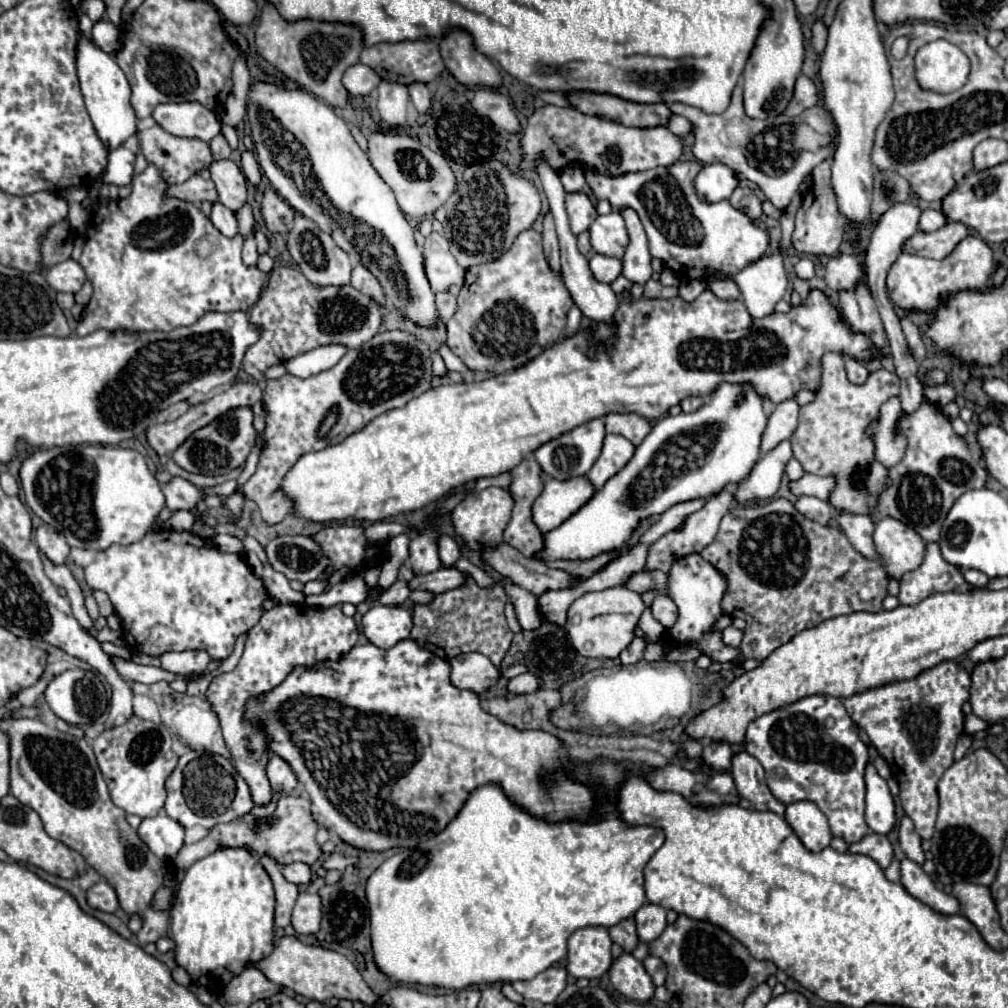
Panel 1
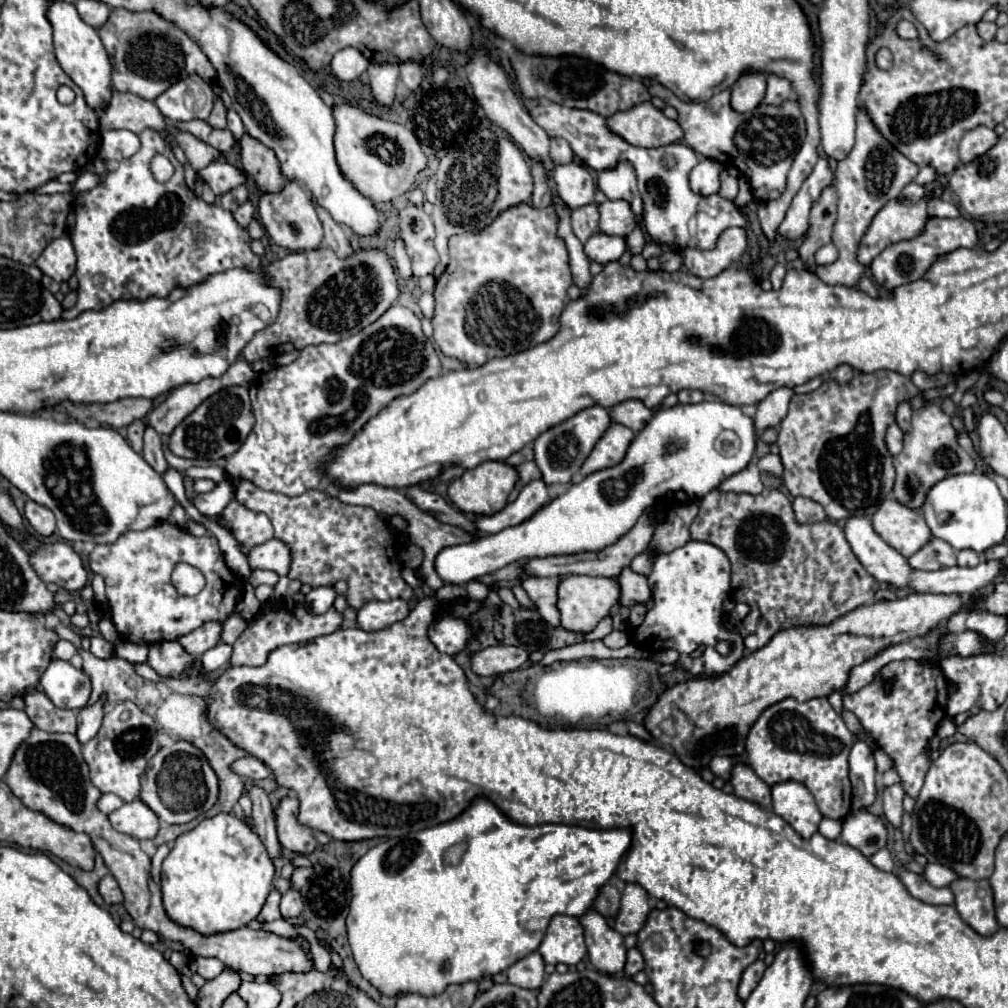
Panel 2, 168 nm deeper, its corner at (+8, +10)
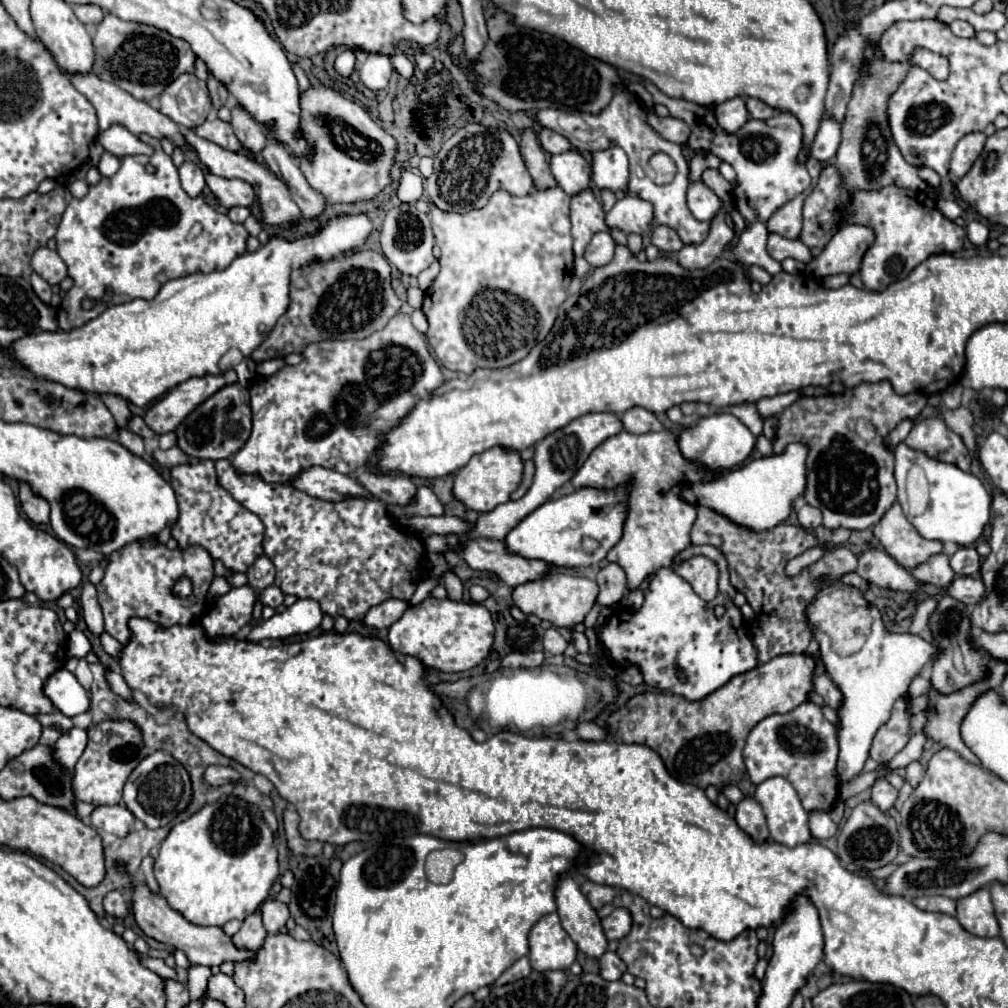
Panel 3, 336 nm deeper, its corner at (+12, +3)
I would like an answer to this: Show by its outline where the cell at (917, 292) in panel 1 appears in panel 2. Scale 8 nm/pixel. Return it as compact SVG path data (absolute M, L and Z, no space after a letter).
M932 217L920 237L916 237L912 241L900 241L896 245L886 247L870 263L872 277L884 289L894 291L900 285L906 285L906 283L912 283L912 281L918 281L920 277L924 277L924 273L932 267L932 263L938 257L942 257L946 253L952 253L956 249L962 249L962 247L964 249L974 249L976 245L978 245L978 233L976 233L976 227L974 227L974 223L970 219L964 219L964 217L956 217L956 219L936 219L936 217Z

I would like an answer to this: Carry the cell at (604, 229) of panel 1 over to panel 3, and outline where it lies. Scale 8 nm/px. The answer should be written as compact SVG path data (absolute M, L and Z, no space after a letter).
M626 194L624 198L616 200L612 210L606 214L606 224L610 228L620 228L626 234L630 232L644 234L646 230L652 228L652 218L654 208L648 200Z

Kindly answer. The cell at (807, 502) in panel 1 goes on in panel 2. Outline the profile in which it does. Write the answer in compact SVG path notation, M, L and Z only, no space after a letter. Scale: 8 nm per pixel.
M796 497L794 499L794 511L796 511L796 517L800 523L812 523L812 521L824 521L826 519L824 509L808 497Z

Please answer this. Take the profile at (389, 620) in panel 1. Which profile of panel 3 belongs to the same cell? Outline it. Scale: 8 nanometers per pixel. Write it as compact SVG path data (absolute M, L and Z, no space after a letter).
M394 598L386 600L368 610L364 624L374 626L374 628L390 628L404 614L406 608L408 608L406 600L394 600Z

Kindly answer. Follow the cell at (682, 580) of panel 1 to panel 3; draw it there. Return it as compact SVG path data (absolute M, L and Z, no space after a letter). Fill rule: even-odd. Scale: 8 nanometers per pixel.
M688 546L674 562L682 564L692 556L706 556L716 562L720 576L714 600L702 600L672 568L660 568L650 586L644 590L642 608L630 612L626 618L610 616L598 630L598 640L610 662L614 660L620 666L638 666L642 670L644 684L668 690L688 702L698 702L722 688L730 678L756 668L758 654L750 632L744 626L740 608L732 602L736 588L732 588L728 580L728 562L722 552L712 546ZM718 604L726 608L726 614L720 620L714 616L714 606ZM678 670L686 676L686 682L678 678Z

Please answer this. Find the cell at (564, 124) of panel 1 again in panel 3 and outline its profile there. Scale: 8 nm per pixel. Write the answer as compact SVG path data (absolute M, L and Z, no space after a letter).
M654 112L648 114L648 122L650 126L660 134L664 136L666 140L670 142L676 142L676 144L686 144L688 138L690 138L690 126L680 120L680 118L674 118L674 116L666 116L666 118L660 118L656 116Z

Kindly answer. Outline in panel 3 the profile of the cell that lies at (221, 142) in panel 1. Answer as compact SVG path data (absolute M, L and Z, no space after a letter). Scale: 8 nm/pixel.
M208 72L208 80L206 82L208 82L208 90L210 90L210 96L212 96L214 108L224 106L228 102L228 90L226 90L226 86L220 80L216 80L210 72Z

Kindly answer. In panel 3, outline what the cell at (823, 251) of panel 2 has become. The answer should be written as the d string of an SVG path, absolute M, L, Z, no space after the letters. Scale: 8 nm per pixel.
M770 234L768 242L770 242L770 246L768 246L770 256L778 262L782 262L784 258L794 258L794 260L800 260L800 262L812 260L810 248L804 246L800 240L790 240L790 238L784 238L780 234Z

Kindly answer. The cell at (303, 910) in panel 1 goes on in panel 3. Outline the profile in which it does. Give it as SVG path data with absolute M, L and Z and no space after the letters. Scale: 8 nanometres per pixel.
M266 900L264 906L260 906L260 914L262 914L262 924L268 934L276 934L290 918L288 906L278 900Z

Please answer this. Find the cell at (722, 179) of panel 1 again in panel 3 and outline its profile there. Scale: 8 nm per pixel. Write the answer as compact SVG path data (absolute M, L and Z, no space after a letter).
M694 182L688 188L688 208L696 220L708 222L720 212L722 200L706 184Z

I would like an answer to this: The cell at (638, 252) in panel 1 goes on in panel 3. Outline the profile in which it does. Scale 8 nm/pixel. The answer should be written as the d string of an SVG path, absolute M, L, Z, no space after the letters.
M620 146L592 152L592 180L604 190L626 190L628 186L628 158Z

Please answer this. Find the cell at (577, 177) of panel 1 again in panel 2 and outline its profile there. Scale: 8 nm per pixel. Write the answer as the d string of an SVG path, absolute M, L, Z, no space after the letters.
M560 137L550 141L550 157L556 165L566 165L566 163L574 161L574 153L572 153L570 145Z

